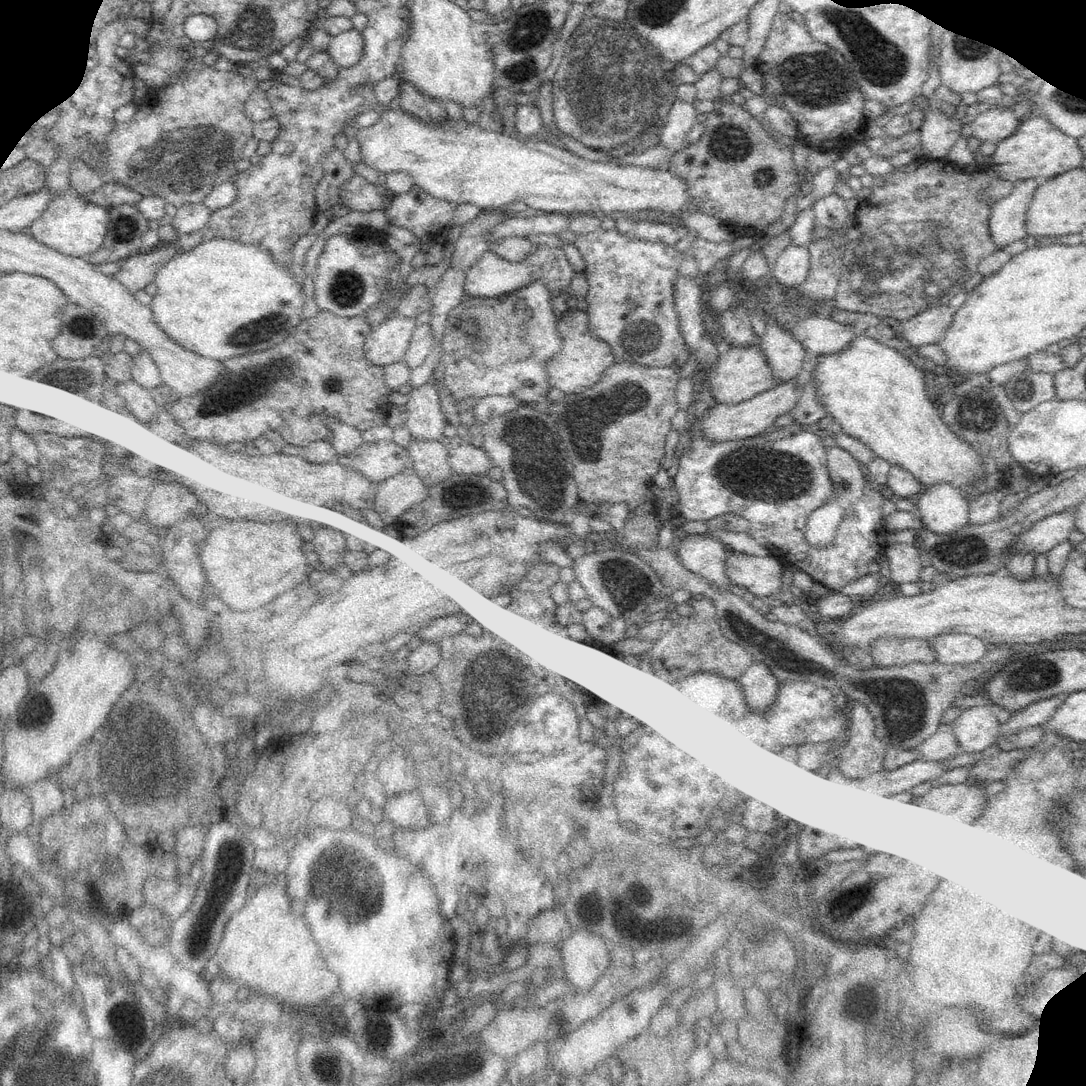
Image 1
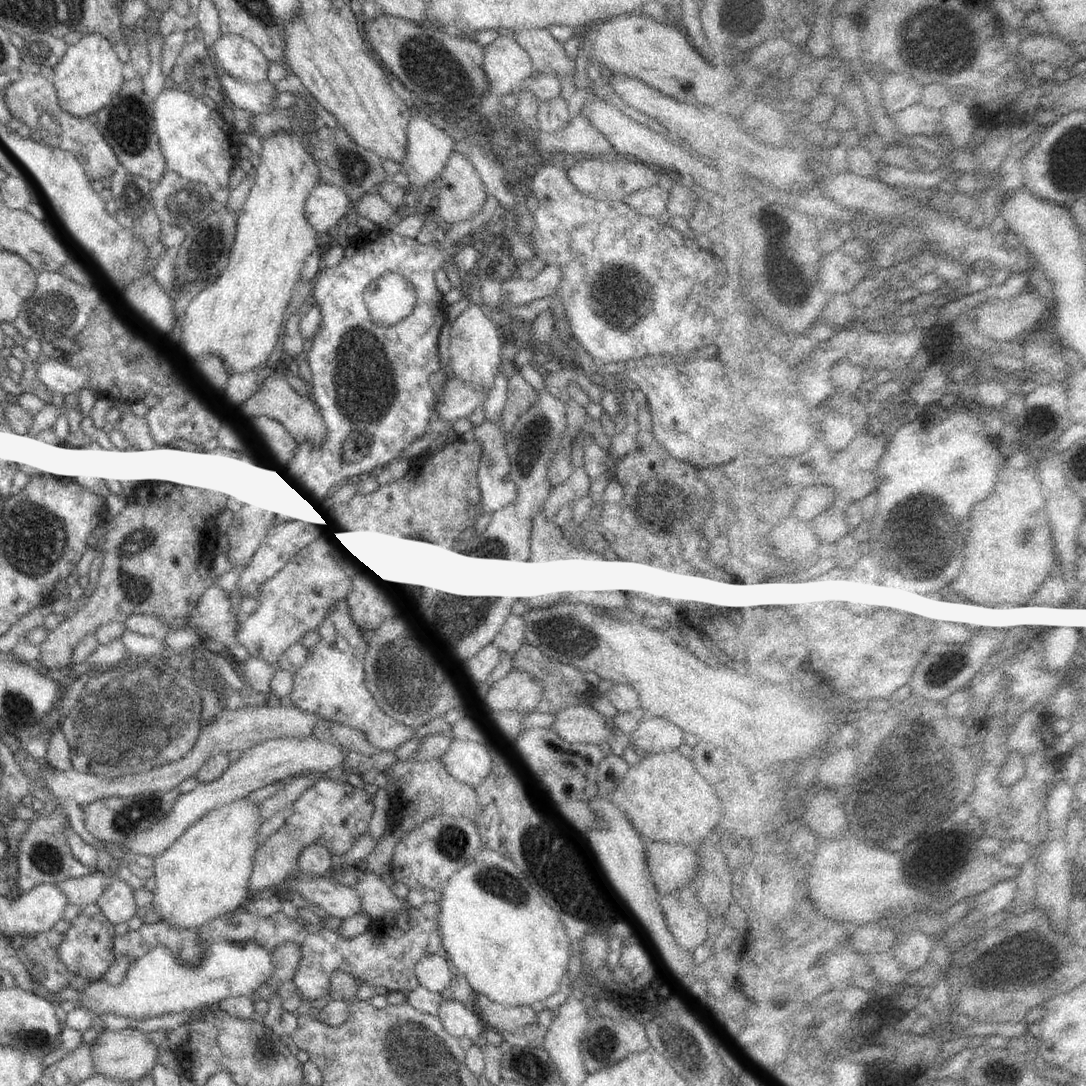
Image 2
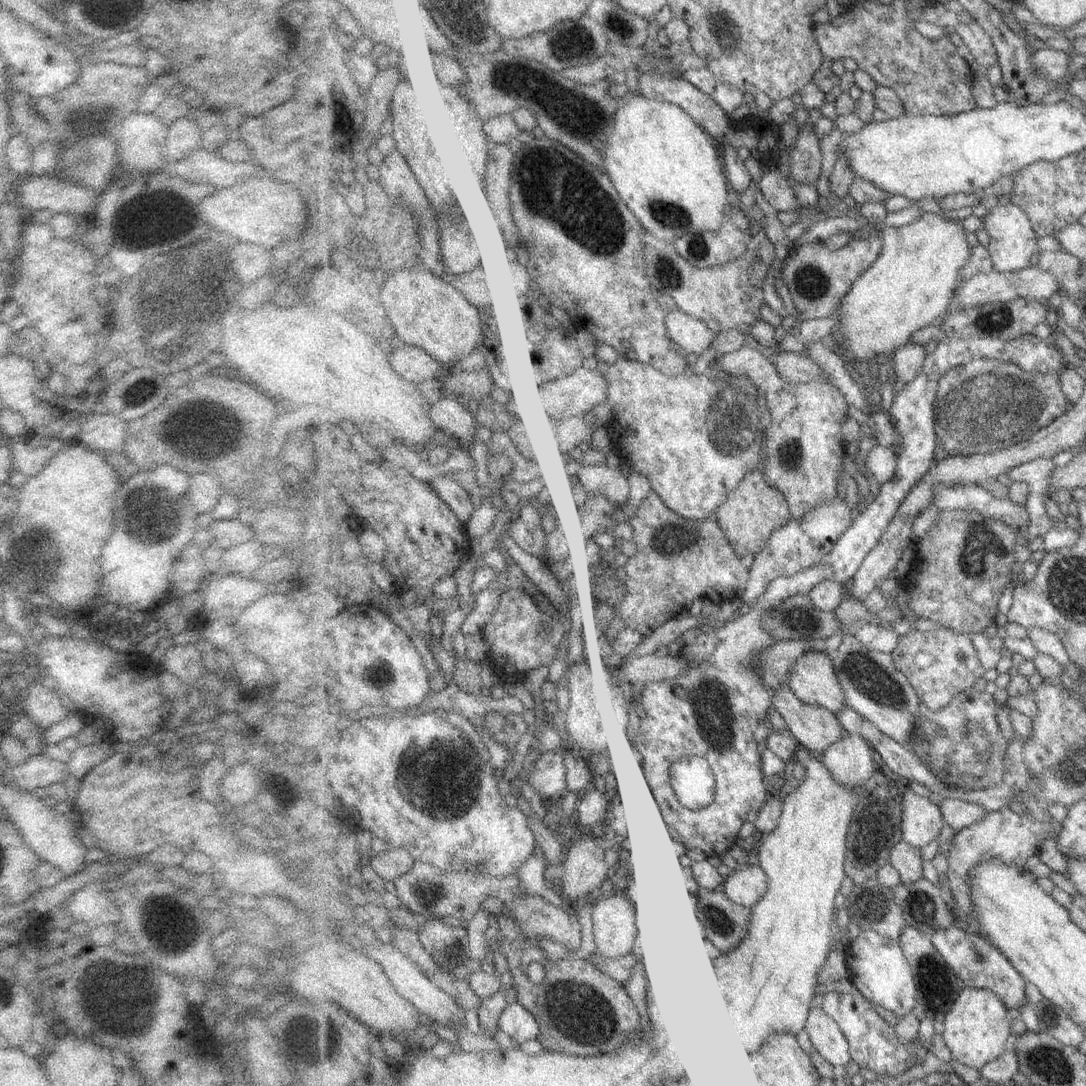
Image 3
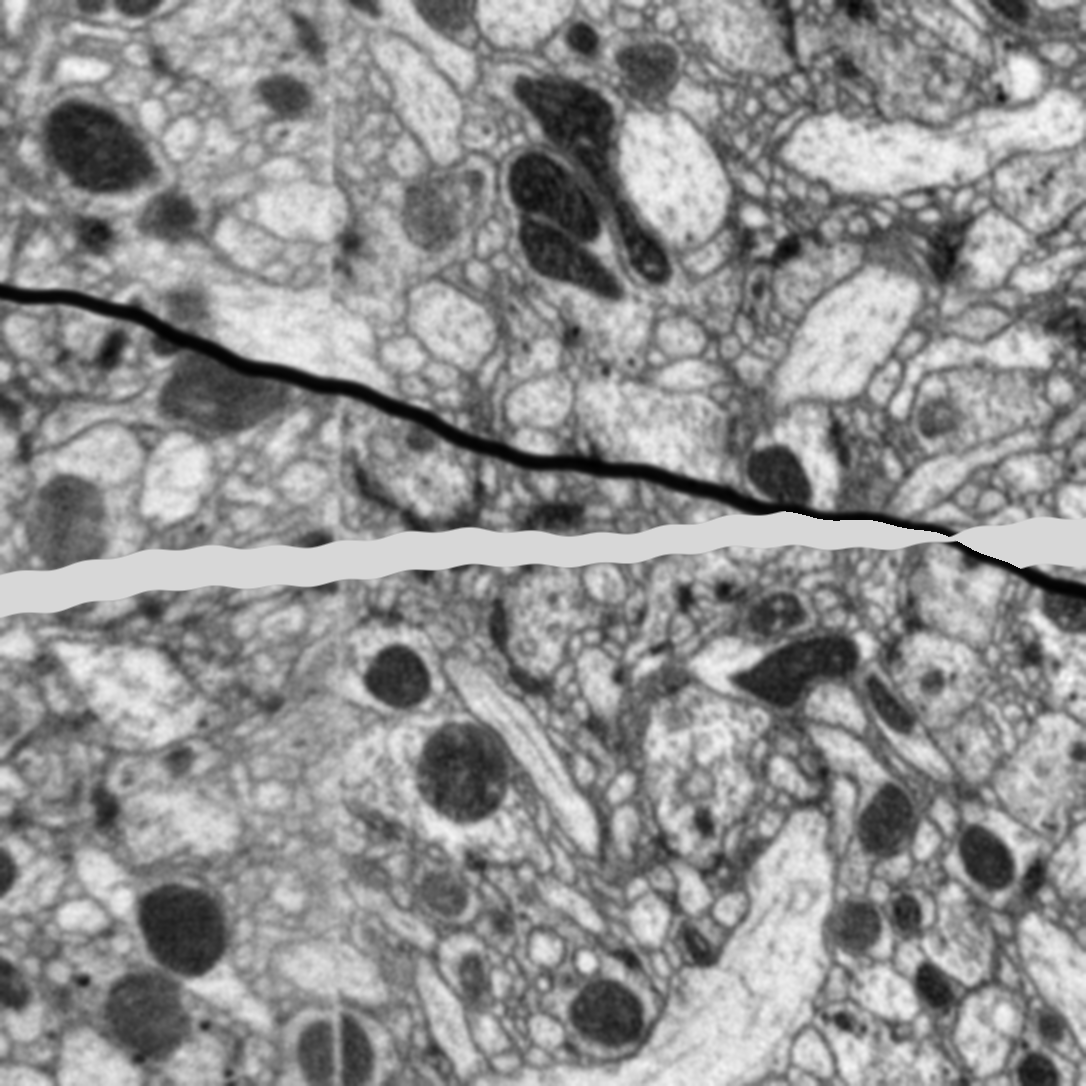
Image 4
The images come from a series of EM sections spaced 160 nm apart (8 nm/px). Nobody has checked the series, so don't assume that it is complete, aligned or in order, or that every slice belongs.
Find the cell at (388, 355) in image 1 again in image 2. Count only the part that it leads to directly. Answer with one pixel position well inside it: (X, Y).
(469, 763)

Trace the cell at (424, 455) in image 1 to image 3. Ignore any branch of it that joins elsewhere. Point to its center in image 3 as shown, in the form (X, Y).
(560, 437)

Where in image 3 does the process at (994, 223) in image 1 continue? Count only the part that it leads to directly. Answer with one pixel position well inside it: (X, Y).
(958, 814)

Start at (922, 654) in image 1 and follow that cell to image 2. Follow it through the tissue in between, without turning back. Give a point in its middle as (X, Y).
(459, 194)

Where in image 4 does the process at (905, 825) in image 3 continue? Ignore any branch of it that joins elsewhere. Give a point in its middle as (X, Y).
(927, 843)

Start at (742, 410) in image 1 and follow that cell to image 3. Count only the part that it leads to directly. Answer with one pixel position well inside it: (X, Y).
(816, 727)

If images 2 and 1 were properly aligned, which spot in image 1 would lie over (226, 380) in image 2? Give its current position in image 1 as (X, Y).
(847, 364)

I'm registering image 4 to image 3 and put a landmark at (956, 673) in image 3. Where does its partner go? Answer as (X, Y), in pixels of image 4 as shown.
(951, 681)

